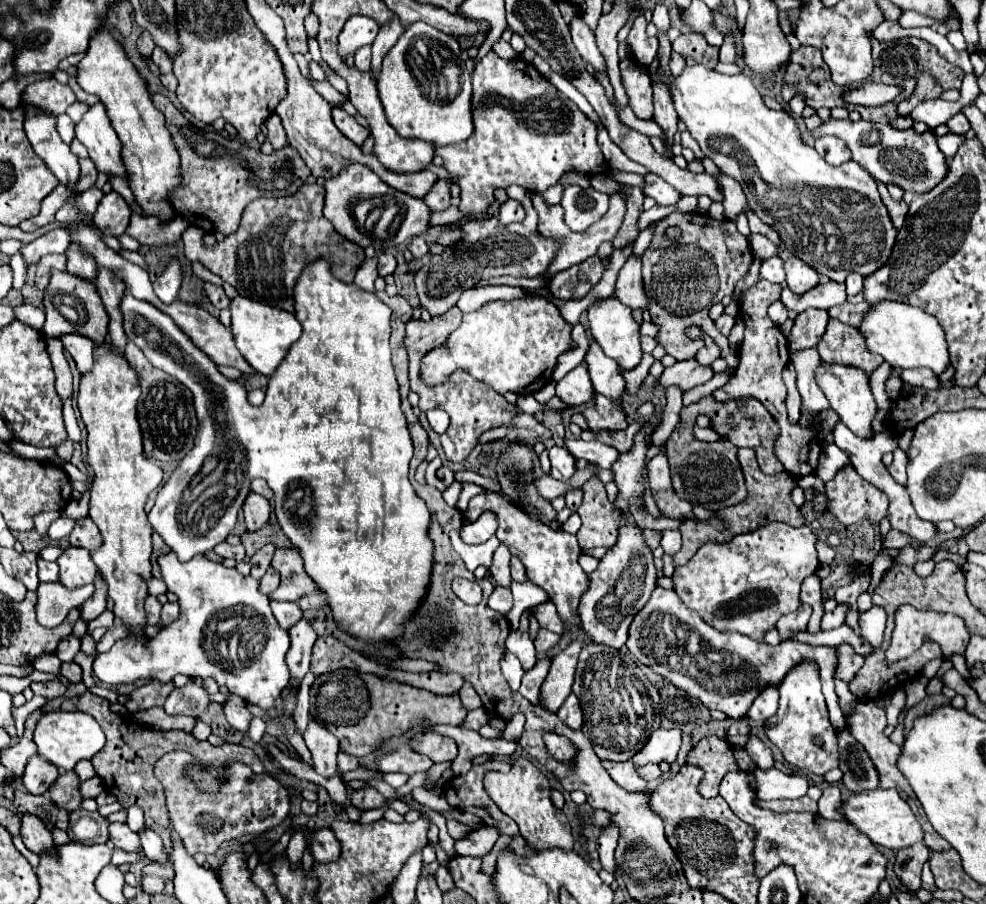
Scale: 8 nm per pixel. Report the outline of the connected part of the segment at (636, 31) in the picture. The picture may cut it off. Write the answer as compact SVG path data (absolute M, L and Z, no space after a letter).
M640 14L636 16L634 20L634 26L628 34L628 42L632 44L632 50L636 52L636 60L642 64L642 66L648 66L652 64L656 52L658 52L658 38L650 38L646 34L646 18Z

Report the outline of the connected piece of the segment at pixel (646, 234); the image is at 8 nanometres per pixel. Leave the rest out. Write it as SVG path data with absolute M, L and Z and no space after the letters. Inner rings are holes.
M649 226L648 228L640 232L638 238L633 244L632 253L635 256L637 257L642 256L642 254L645 252L645 250L650 245L650 242L652 241L653 233L654 233L653 226Z

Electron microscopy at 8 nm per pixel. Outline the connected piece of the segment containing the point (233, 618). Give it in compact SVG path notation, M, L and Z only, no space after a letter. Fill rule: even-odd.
M169 552L159 556L157 563L168 590L178 596L178 620L152 638L132 636L116 640L106 654L96 656L94 674L98 680L118 686L134 680L172 682L176 674L214 678L218 686L226 686L262 710L270 710L290 680L286 666L290 636L276 624L268 596L258 590L258 580L242 576L236 568L210 562L204 556L180 562L174 552Z

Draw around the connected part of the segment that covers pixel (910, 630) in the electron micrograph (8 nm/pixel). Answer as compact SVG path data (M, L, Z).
M900 606L896 610L896 628L894 628L894 634L892 634L892 644L886 650L886 660L892 664L896 660L908 658L912 652L916 652L921 647L924 636L938 642L944 654L956 654L956 652L962 654L966 650L968 640L970 640L970 632L966 628L966 622L956 614L938 613L932 612L932 610L920 612L912 606Z

